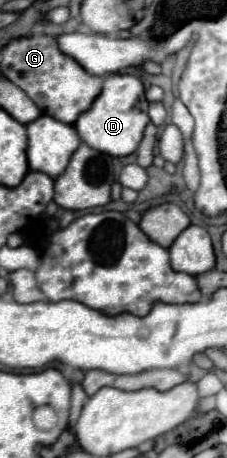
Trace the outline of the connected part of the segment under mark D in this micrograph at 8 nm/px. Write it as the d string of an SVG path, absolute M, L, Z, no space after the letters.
M108 74L102 92L96 96L94 104L78 116L74 128L78 130L82 142L90 144L90 148L120 158L138 148L148 122L150 118L148 102L144 98L144 84L132 74Z

